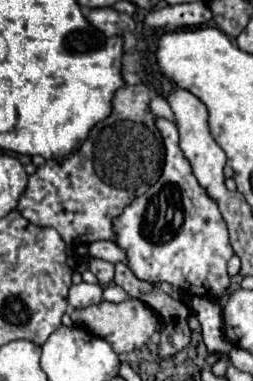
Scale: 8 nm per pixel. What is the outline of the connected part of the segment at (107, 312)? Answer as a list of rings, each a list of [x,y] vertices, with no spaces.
[[[128,298],[120,304],[112,304],[112,302],[102,301],[96,306],[88,306],[88,308],[74,308],[70,314],[72,322],[88,332],[92,332],[94,336],[100,336],[104,340],[108,340],[114,348],[116,354],[128,354],[140,346],[144,346],[148,342],[148,338],[160,330],[160,320],[156,316],[156,312],[152,312],[152,308],[144,306],[140,300]]]

